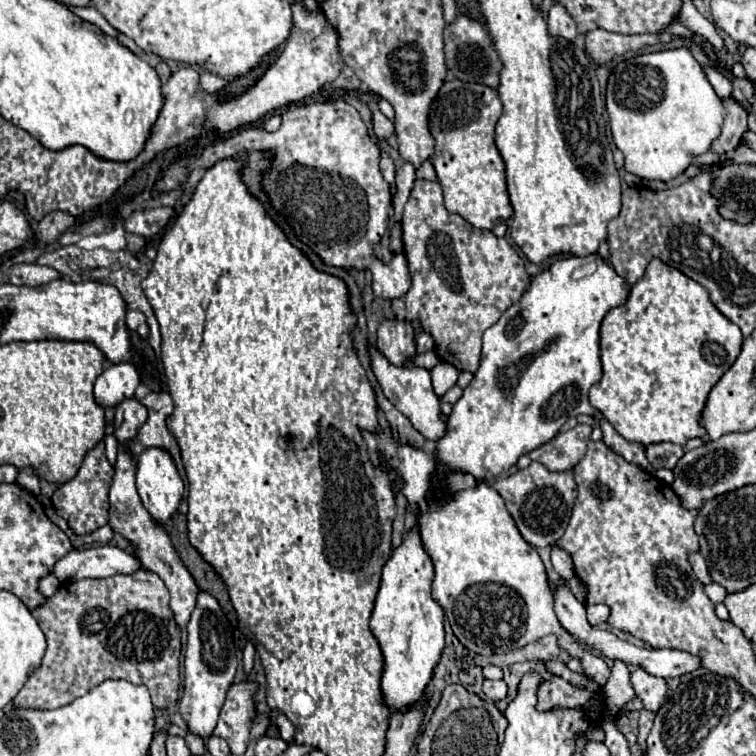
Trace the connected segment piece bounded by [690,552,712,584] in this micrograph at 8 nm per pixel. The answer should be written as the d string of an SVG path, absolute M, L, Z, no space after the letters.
M696 552L696 554L690 554L690 564L692 564L694 574L698 576L698 580L700 580L702 584L712 584L712 578L710 578L710 574L708 574L706 562L704 562L704 558L702 558L698 552Z

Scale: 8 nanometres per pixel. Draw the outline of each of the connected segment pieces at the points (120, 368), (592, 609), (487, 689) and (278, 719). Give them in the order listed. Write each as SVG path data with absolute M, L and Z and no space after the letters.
M110 364L94 384L94 398L102 408L116 408L134 396L140 378L132 364Z
M592 604L592 606L586 606L586 610L588 610L588 622L592 626L606 622L610 616L610 608L606 604Z
M484 680L482 692L484 692L490 700L498 702L498 700L506 698L506 694L508 694L508 686L506 686L504 680Z
M270 710L270 718L272 718L272 722L278 726L282 740L290 742L290 740L294 738L294 724L292 724L282 712L276 712L276 710Z

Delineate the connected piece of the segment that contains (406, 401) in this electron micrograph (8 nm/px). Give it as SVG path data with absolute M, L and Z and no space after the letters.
M370 350L370 358L372 358L372 368L374 374L386 394L386 398L406 416L410 418L410 422L414 424L416 430L420 430L428 440L438 440L444 432L446 432L446 422L440 418L440 400L434 394L432 388L432 380L430 380L430 370L426 368L396 368L394 364L390 364L378 350Z

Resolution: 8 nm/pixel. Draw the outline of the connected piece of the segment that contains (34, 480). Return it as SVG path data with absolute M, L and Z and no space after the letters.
M32 468L19 470L16 483L24 490L37 496L41 493L41 480Z

